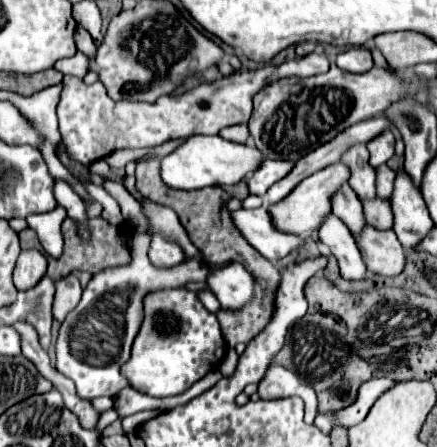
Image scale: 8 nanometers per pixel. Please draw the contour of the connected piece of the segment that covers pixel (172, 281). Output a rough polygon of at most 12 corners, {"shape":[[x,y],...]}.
{"shape":[[149,232],[61,322],[55,368],[81,398],[113,398],[149,292],[203,282],[201,258],[157,268]]}

